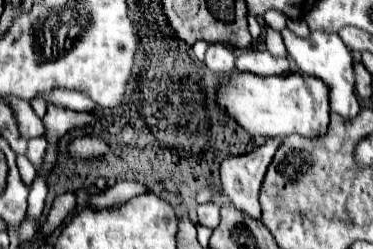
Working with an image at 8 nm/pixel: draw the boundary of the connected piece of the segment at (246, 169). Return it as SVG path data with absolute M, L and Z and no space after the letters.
M271 137L253 153L231 157L221 163L223 193L239 211L255 219L261 217L261 205L259 205L261 181L279 145L281 145L281 139Z

